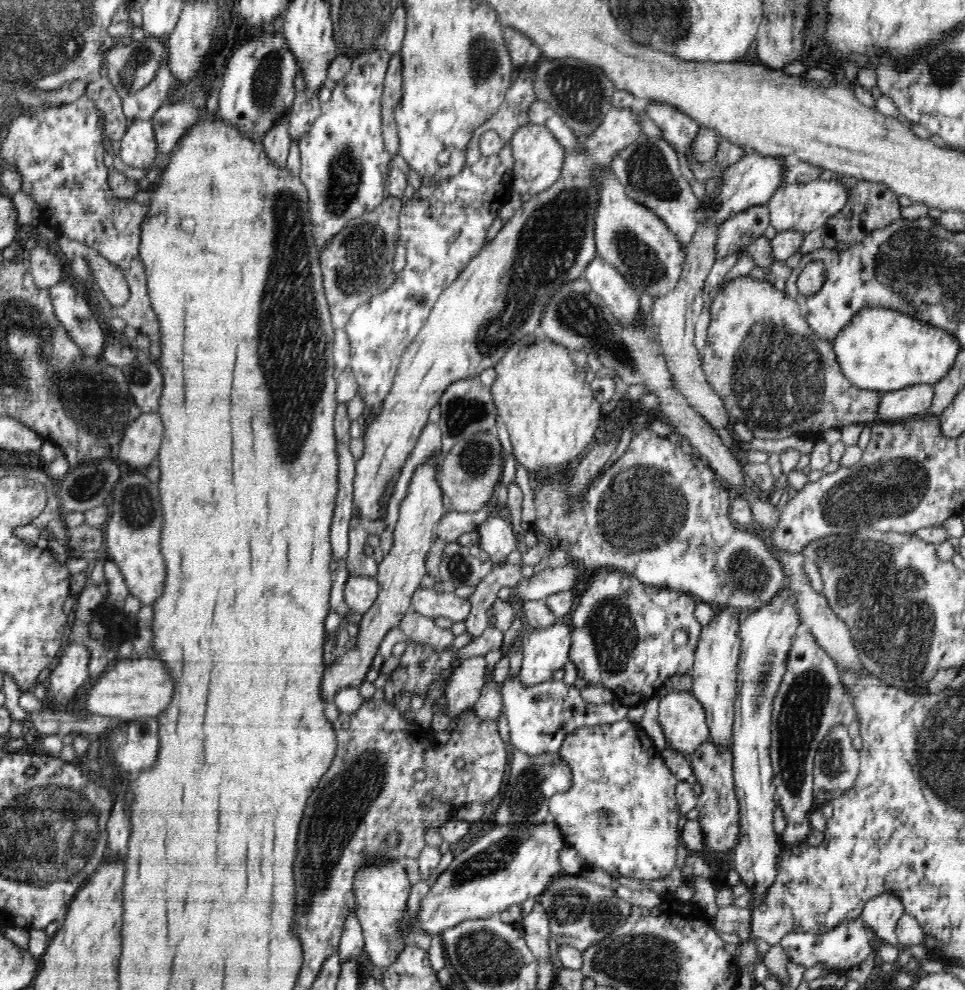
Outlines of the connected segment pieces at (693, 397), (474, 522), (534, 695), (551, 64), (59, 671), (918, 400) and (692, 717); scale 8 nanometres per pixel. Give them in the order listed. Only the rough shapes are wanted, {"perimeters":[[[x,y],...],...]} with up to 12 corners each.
{"perimeters":[[[700,223],[676,288],[650,321],[672,385],[737,456],[722,399],[694,345],[694,300],[716,260],[718,226]],[[489,502],[478,512],[446,513],[436,528],[442,542],[455,543],[489,518]],[[506,677],[503,710],[514,751],[558,753],[576,728],[627,718],[576,685]],[[540,60],[537,99],[580,139],[600,126],[617,92],[600,68]],[[66,647],[46,679],[48,699],[67,704],[89,680],[91,654]],[[931,384],[883,393],[877,422],[898,422],[925,414]],[[691,691],[659,699],[668,745],[687,755],[709,743],[706,711]]]}

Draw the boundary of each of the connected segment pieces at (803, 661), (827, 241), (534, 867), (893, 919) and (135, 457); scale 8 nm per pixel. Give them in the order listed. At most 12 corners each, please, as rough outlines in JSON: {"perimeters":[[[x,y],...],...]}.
{"perimeters":[[[801,627],[774,696],[770,754],[787,818],[806,841],[814,757],[857,718],[835,661]],[[860,179],[799,252],[845,251],[900,218],[898,195]],[[551,819],[488,826],[421,900],[434,936],[562,875]],[[882,893],[859,917],[879,940],[901,950],[896,928],[905,912],[896,893]],[[158,412],[142,414],[119,442],[118,462],[146,469],[163,439]]]}

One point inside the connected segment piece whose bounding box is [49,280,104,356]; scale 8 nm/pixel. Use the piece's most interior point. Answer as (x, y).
(71, 309)

